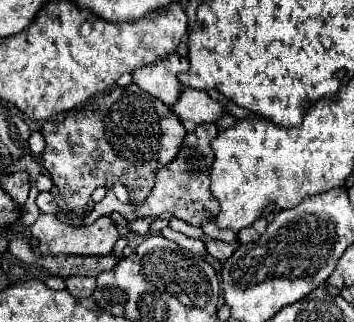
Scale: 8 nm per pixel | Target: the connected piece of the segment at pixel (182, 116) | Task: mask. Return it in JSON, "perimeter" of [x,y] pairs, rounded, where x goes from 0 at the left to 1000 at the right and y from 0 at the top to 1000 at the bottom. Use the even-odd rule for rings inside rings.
{"perimeter":[[[520,270],[503,314],[480,332],[480,345],[508,370],[525,407],[554,401],[565,382],[605,382],[621,370],[633,339],[616,314],[593,307],[582,283],[548,283]]]}

